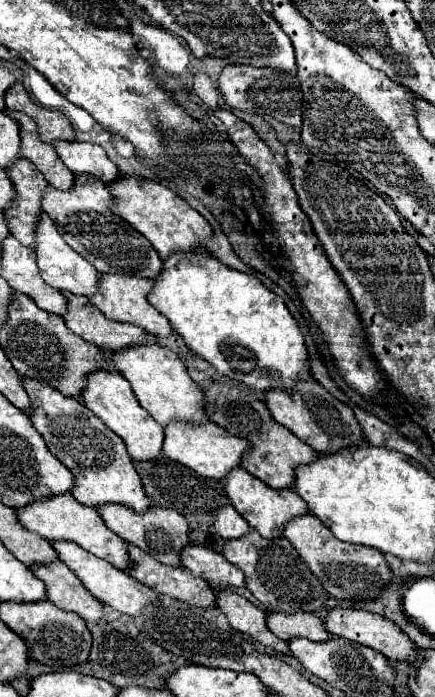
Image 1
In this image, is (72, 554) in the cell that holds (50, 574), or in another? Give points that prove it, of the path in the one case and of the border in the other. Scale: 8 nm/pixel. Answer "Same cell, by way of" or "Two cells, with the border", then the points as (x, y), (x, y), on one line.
Two cells, with the border (59, 560), (68, 565), (69, 570), (72, 570), (73, 574), (76, 574), (77, 578), (88, 588), (89, 593)

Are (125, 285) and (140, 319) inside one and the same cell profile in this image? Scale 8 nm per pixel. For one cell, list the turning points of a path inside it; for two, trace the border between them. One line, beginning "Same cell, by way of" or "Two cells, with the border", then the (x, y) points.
Same cell, by way of (141, 307)

